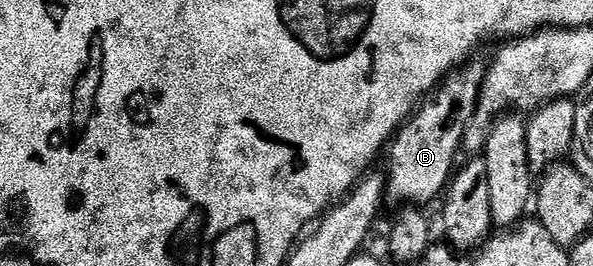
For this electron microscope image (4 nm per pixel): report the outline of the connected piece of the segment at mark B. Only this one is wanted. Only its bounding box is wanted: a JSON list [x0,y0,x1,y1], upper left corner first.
[386,61,487,207]

